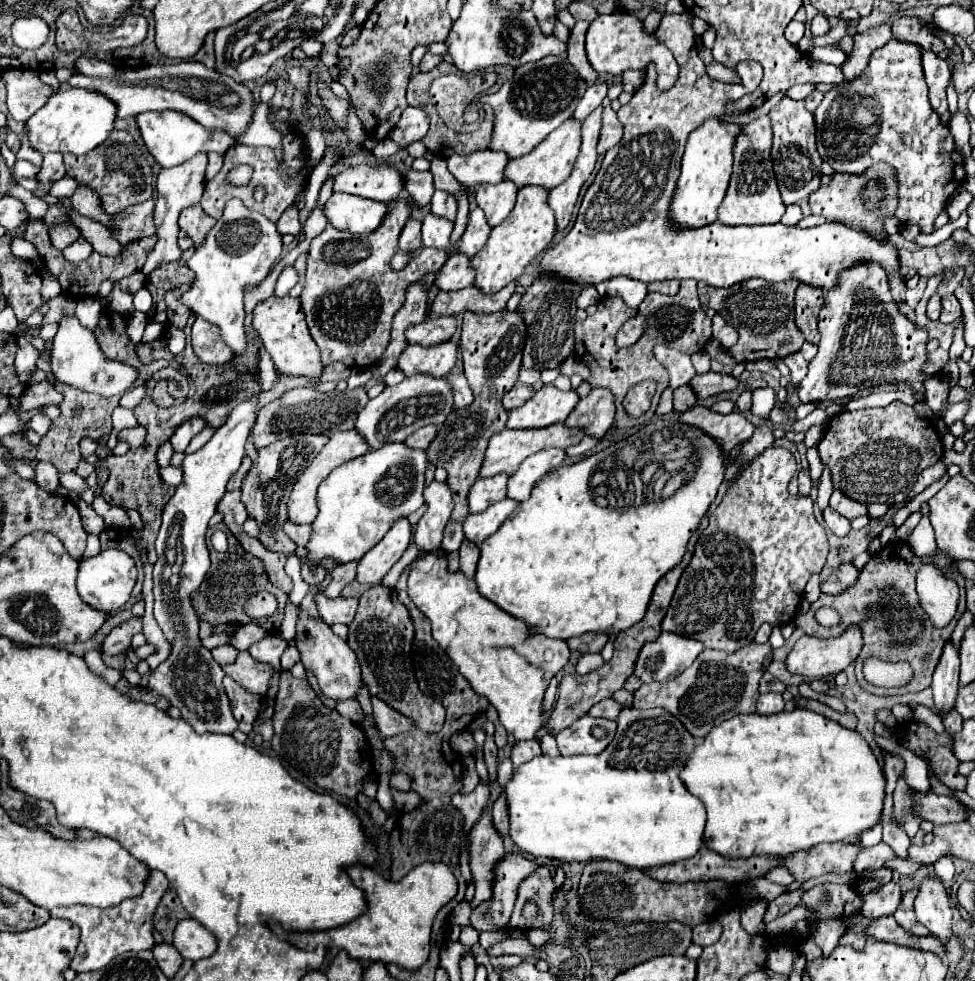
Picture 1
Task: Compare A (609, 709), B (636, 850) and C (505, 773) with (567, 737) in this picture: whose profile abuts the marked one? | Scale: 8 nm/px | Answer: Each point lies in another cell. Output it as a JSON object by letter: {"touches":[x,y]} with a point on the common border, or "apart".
{"A":{"touches":[601,717]},"B":{"touches":[596,754]},"C":"apart"}

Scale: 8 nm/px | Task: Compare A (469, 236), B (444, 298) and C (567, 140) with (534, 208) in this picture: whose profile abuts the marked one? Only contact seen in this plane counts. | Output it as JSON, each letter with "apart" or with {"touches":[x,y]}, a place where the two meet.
{"A":{"touches":[484,244]},"B":{"touches":[496,290]},"C":{"touches":[535,184]}}

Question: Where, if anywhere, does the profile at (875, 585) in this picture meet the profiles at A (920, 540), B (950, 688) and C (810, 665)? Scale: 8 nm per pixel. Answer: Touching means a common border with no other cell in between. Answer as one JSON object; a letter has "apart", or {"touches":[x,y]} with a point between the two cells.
{"A":{"touches":[913,551]},"B":{"touches":[939,662]},"C":{"touches":[838,633]}}

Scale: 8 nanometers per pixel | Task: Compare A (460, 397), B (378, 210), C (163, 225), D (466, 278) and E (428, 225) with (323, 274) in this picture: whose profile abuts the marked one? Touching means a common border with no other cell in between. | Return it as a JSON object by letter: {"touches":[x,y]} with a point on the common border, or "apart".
{"A":"apart","B":{"touches":[360,234]},"C":"apart","D":{"touches":[443,263]},"E":{"touches":[436,249]}}

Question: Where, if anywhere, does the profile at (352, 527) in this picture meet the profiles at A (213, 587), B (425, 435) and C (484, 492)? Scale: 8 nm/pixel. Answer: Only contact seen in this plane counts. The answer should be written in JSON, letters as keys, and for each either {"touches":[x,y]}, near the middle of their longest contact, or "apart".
{"A":"apart","B":{"touches":[413,447]},"C":"apart"}

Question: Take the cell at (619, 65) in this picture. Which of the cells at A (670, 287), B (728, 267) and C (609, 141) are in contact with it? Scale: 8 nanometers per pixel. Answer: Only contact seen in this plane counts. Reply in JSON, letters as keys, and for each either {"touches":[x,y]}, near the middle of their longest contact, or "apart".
{"A":"apart","B":{"touches":[675,60]},"C":"apart"}

